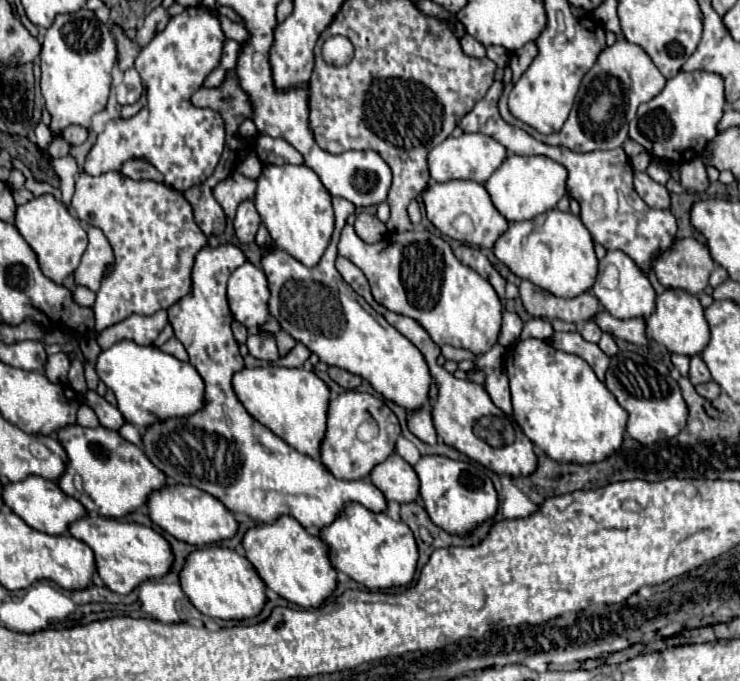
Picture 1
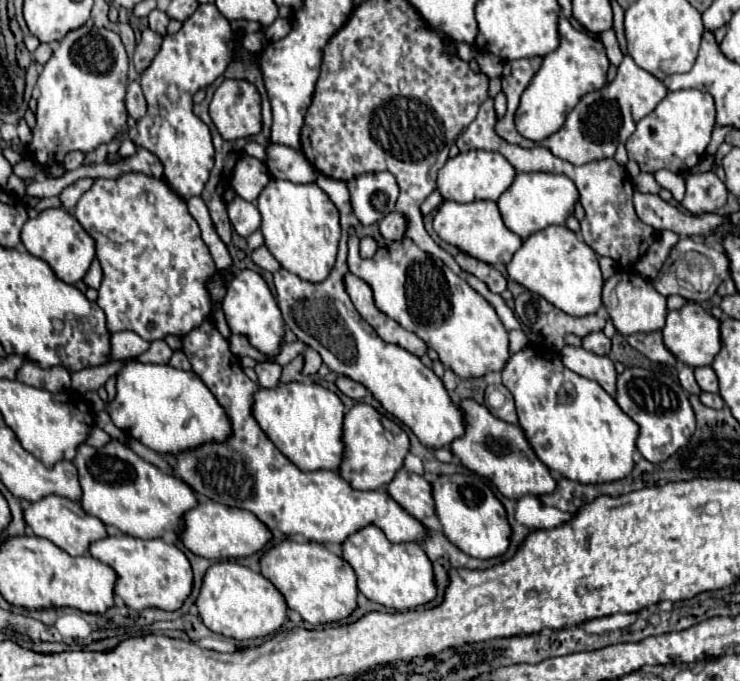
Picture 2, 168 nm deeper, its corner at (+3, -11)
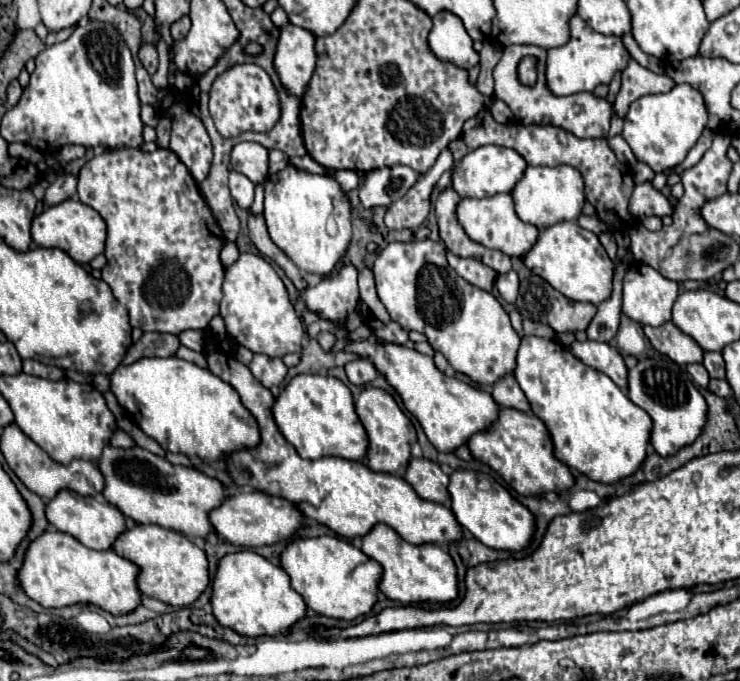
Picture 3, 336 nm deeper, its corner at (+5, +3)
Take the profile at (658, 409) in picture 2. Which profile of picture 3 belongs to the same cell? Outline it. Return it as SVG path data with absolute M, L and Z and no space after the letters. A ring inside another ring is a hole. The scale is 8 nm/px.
M641 360L629 370L629 400L643 408L653 418L651 444L661 456L673 456L683 446L695 442L707 422L707 402L695 388L683 366L673 360Z

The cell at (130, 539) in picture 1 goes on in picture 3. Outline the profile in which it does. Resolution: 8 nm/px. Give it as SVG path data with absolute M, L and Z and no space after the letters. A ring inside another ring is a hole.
M155 524L129 528L117 538L113 550L141 568L139 588L149 598L183 608L191 606L209 586L209 562L205 550L175 530L167 530Z

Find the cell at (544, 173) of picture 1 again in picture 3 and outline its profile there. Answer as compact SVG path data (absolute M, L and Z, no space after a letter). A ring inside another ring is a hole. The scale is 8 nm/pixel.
M529 166L521 182L513 188L513 202L517 216L537 228L547 228L557 222L575 222L585 204L585 182L573 166Z

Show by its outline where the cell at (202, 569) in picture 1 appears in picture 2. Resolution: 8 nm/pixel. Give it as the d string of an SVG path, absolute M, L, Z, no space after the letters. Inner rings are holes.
M225 560L215 562L207 568L203 576L201 592L195 600L199 616L203 624L215 632L235 640L249 640L249 638L263 638L277 632L283 622L287 620L287 604L279 590L261 574L251 572L249 568Z

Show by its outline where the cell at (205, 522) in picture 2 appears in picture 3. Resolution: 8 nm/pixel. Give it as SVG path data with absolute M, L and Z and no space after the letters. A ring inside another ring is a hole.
M239 492L209 514L215 534L239 546L265 546L289 540L303 526L303 512L289 500L265 492Z

